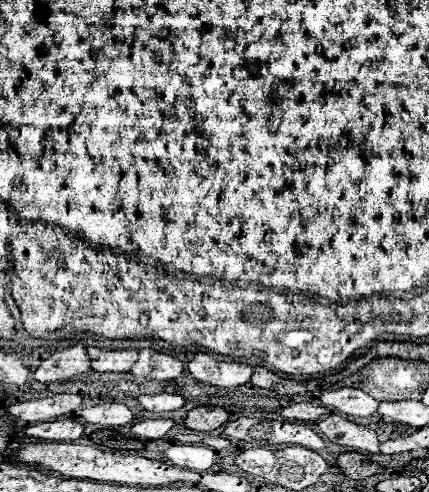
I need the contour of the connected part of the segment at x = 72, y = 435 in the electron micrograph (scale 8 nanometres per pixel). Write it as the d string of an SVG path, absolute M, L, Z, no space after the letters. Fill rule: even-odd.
M61 418L53 422L41 422L27 428L27 436L39 440L55 440L55 442L73 442L83 436L83 424L73 418Z

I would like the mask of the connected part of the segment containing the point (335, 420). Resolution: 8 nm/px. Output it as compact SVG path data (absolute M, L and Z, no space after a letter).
M329 414L321 418L319 430L335 444L349 446L357 452L379 452L379 440L377 434L361 424L355 424L339 414Z

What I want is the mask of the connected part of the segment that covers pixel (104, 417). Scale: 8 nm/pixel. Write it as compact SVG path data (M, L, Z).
M103 402L97 404L93 408L85 408L81 410L79 418L83 422L93 422L93 424L101 424L105 428L117 428L123 426L127 422L133 420L133 412L125 406L125 404L115 404L115 402Z

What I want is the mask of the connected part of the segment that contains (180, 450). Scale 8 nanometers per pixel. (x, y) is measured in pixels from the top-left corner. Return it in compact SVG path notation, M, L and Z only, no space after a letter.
M173 444L165 456L179 468L205 472L215 464L215 452L201 444Z

